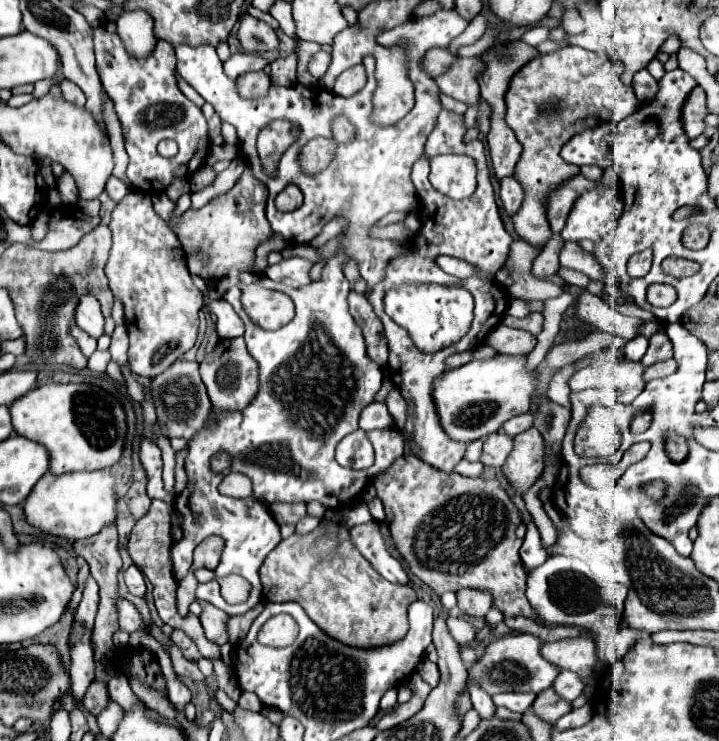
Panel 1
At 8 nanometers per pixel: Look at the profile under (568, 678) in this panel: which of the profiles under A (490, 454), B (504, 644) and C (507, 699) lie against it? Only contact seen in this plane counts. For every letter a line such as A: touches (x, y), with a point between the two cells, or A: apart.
A: apart
B: touches (555, 678)
C: apart

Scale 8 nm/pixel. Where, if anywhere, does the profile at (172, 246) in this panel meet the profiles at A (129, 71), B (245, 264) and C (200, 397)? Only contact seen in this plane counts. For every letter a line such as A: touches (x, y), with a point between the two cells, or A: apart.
A: touches (140, 191)
B: touches (187, 263)
C: touches (166, 368)

